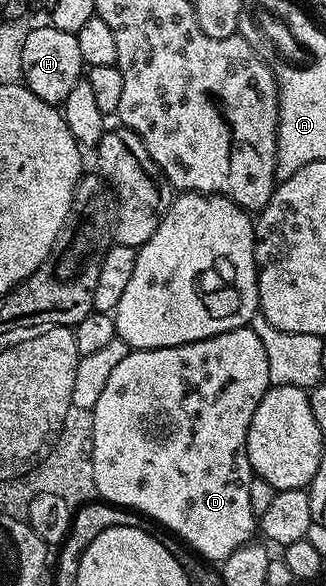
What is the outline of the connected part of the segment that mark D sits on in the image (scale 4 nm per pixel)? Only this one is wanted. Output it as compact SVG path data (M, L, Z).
M252 326L231 329L227 333L219 333L215 337L207 337L203 341L195 341L178 347L147 349L146 351L130 350L129 355L123 357L123 361L119 361L119 365L115 365L115 370L111 372L111 378L103 388L99 401L95 401L92 409L95 417L92 433L92 459L97 495L106 503L150 515L155 522L162 523L169 533L176 536L182 544L188 545L198 556L201 554L205 558L202 560L224 561L227 557L231 557L231 553L235 553L235 549L239 549L244 543L248 543L254 538L259 527L258 516L254 515L251 509L251 481L255 476L249 464L245 446L251 417L255 417L255 409L259 405L259 401L263 401L270 386L267 373L267 352L263 350L263 341L259 341L259 337L255 337Z

